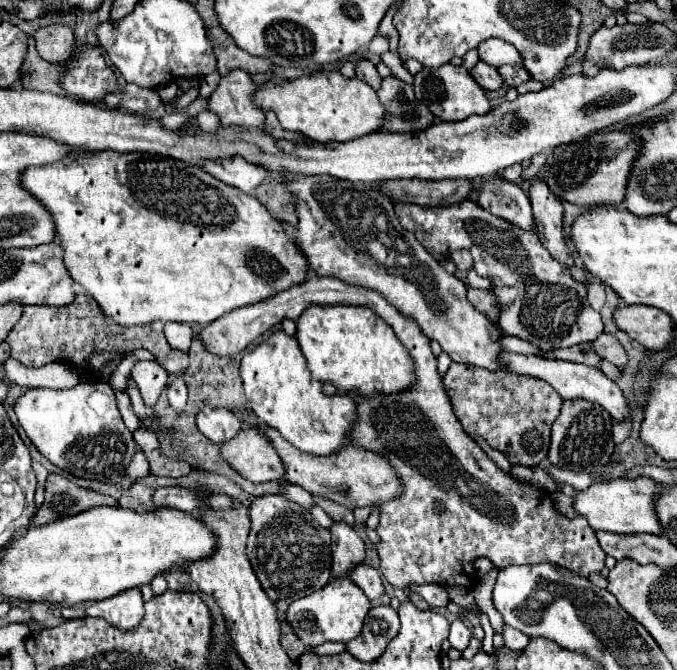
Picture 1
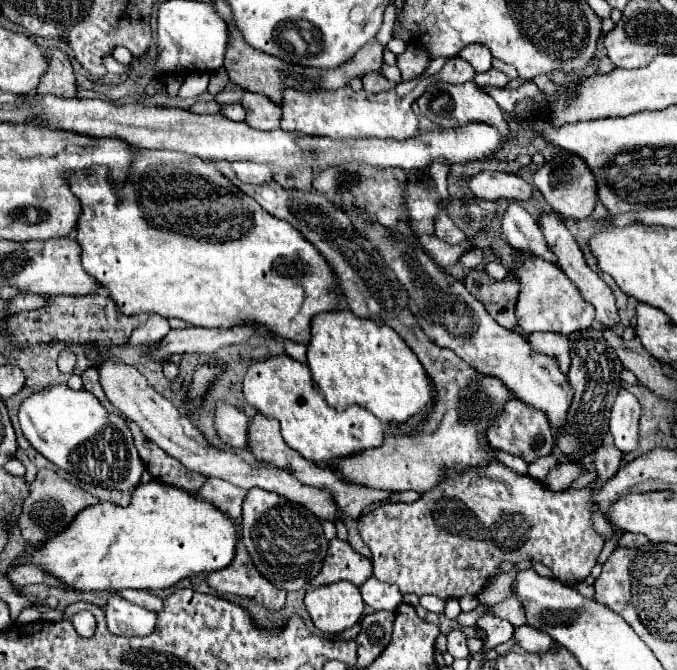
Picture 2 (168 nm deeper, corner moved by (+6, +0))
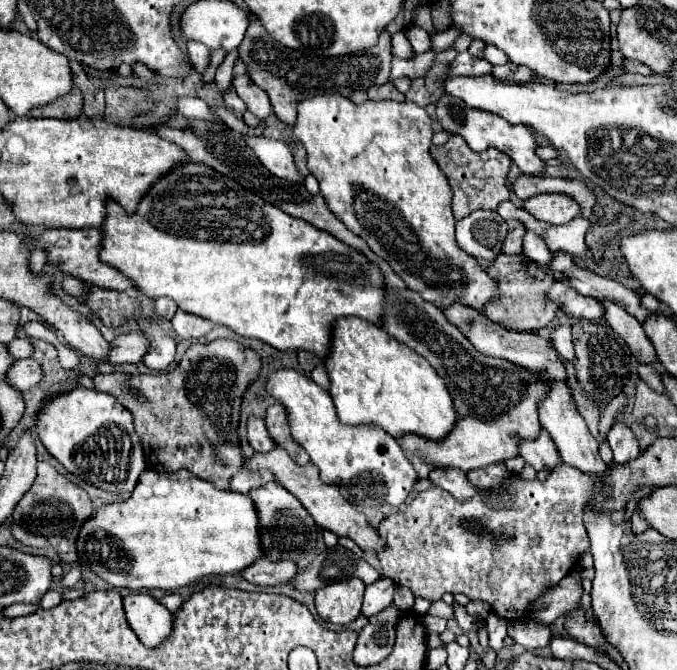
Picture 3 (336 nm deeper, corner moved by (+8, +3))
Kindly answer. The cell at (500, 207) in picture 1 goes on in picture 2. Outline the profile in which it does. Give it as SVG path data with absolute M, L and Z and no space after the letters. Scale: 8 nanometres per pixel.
M514 201L508 205L508 211L502 219L502 231L504 231L504 235L512 247L528 251L532 257L540 257L544 261L558 265L556 255L548 247L536 221Z

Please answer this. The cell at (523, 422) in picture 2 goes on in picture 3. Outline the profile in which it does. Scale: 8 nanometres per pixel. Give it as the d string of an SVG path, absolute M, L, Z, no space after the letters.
M540 430L540 434L534 440L518 440L518 436L514 436L514 438L518 442L520 456L534 470L554 468L560 464L560 456L556 452L556 446L554 446L554 442L546 430Z

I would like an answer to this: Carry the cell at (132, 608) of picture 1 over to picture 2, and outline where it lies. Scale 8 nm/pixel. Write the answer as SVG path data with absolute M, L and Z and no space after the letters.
M118 595L108 599L104 607L108 629L124 637L144 637L156 627L156 613L148 611L136 603L130 603Z

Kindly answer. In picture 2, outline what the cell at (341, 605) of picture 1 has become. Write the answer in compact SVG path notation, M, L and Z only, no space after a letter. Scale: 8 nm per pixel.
M348 581L316 587L306 593L304 603L314 625L328 635L342 633L344 629L356 625L364 611L360 589Z

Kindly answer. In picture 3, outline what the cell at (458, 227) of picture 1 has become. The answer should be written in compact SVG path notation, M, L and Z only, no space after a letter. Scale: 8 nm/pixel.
M554 280L546 298L556 302L558 310L574 320L596 320L602 316L602 304L598 304L598 300L574 292L574 288L570 288L564 280Z

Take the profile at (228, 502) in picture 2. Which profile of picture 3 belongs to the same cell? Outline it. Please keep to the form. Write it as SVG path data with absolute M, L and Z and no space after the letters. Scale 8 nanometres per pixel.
M240 470L238 474L234 474L230 478L230 488L228 490L240 492L240 494L248 494L252 488L258 488L258 486L270 482L270 480L274 480L270 476L270 472L242 472Z

